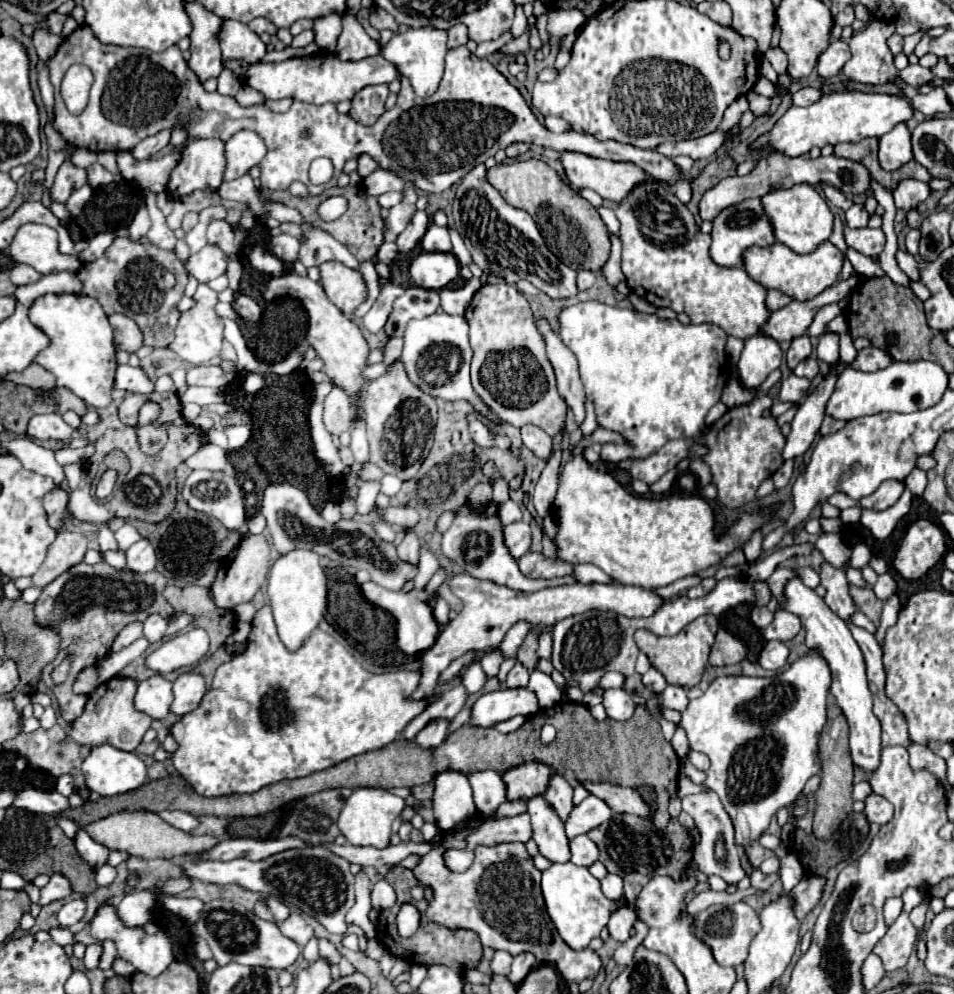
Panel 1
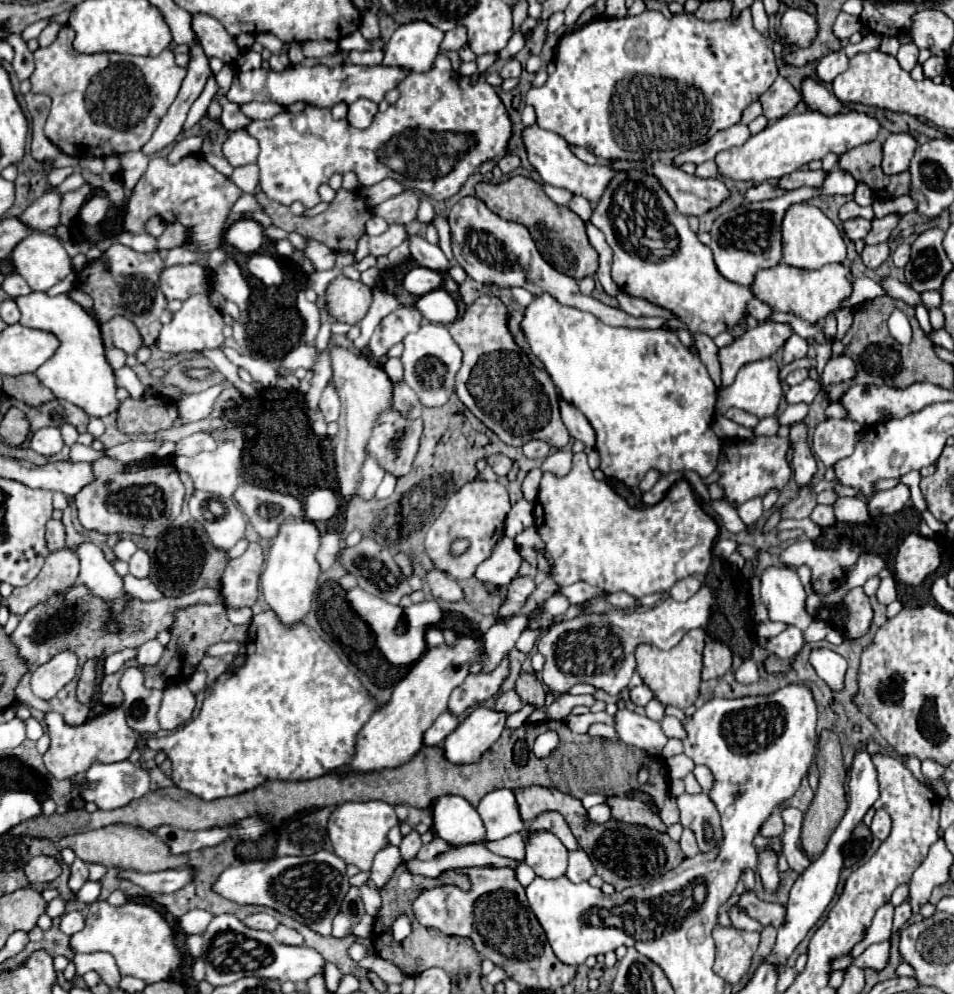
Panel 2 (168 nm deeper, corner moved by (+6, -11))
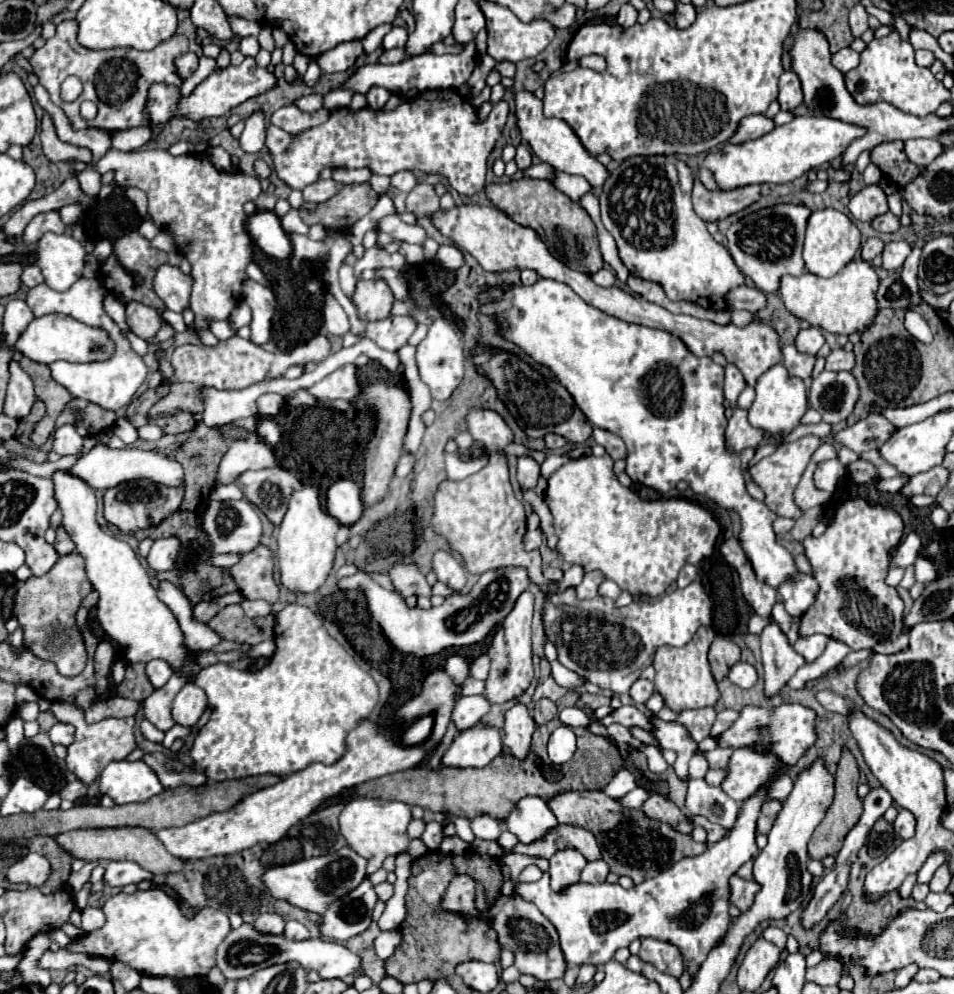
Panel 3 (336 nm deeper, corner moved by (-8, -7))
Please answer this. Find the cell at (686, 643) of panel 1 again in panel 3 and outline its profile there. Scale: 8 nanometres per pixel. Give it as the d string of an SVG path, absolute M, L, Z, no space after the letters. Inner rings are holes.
M699 627L695 637L683 645L683 647L659 647L655 653L653 667L657 671L655 675L655 691L663 697L665 705L681 713L685 709L701 709L701 707L713 707L719 699L717 683L711 675L709 661L707 661L707 649L715 637L715 631L711 627Z

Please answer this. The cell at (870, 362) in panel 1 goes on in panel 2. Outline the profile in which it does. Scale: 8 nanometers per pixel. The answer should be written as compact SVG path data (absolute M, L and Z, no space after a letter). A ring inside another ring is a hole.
M847 355L841 357L831 357L829 363L823 369L823 383L831 385L831 383L847 383L853 381L853 375L857 375L857 367L853 367L853 359L849 359Z

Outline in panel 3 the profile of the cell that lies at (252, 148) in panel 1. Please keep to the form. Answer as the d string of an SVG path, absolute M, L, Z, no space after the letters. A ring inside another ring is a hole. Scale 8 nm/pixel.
M253 111L245 117L245 129L241 133L241 147L247 153L259 153L265 145L265 115L261 111Z

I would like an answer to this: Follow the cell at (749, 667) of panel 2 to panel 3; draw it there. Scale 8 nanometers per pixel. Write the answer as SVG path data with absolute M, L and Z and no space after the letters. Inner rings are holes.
M739 661L739 663L735 663L735 665L731 667L727 679L729 679L731 683L735 683L737 687L741 687L741 689L751 689L751 687L757 683L757 671L755 671L753 665Z

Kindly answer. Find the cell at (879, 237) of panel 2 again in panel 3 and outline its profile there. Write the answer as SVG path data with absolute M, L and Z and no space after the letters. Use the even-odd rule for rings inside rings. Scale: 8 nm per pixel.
M867 239L865 243L863 243L863 247L861 247L861 259L863 261L873 261L873 257L877 257L877 255L881 255L881 251L883 251L883 241L881 239Z

